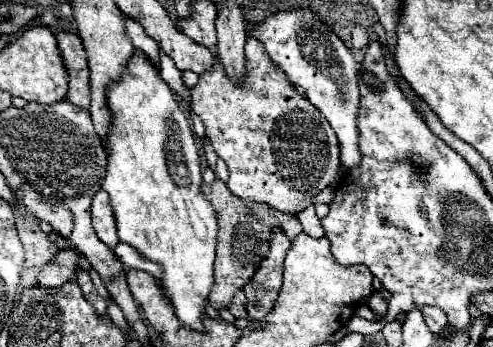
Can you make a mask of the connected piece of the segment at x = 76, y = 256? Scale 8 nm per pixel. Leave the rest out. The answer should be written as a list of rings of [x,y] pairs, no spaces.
[[[64,249],[58,253],[58,263],[48,263],[44,267],[44,271],[40,273],[38,281],[42,287],[62,287],[68,281],[76,279],[78,273],[78,261],[80,261],[80,253],[74,249]]]

